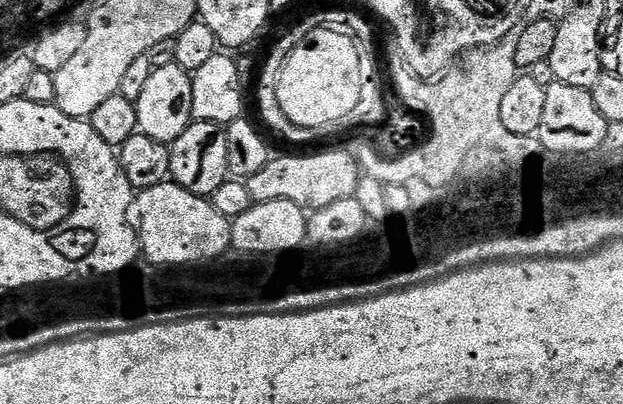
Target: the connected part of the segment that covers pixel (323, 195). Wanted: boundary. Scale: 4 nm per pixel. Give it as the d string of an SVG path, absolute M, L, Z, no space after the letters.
M328 149L325 153L308 153L305 157L273 156L252 177L247 178L248 190L253 202L270 203L286 199L298 203L305 211L321 209L338 199L353 196L362 176L357 158L344 149Z

